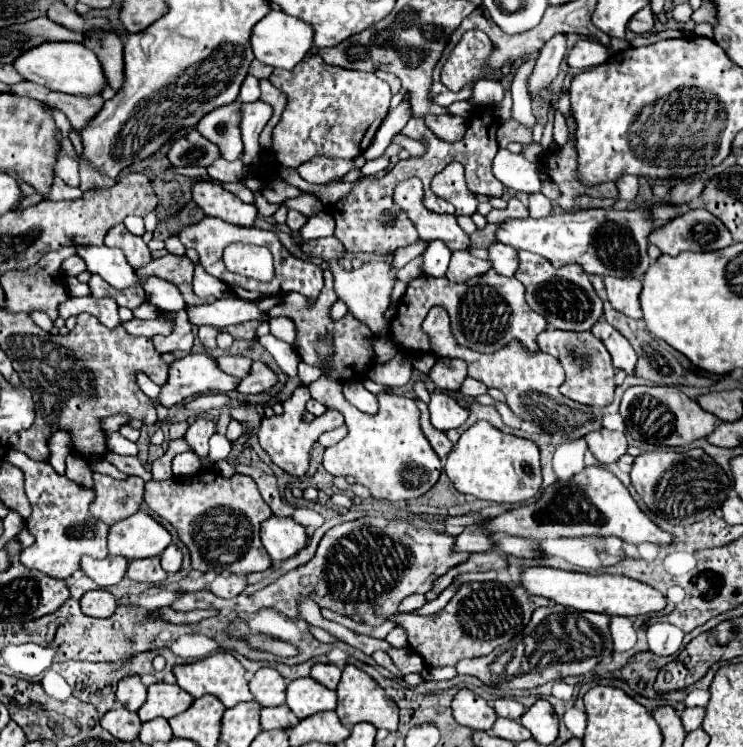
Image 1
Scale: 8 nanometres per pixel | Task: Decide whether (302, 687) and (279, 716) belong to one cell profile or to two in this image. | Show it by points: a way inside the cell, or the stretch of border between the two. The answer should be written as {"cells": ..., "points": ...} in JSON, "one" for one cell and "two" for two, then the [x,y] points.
{"cells":"two","points":[[286,703],[287,706],[293,711],[293,714],[297,716],[297,718],[299,718],[300,721]]}

